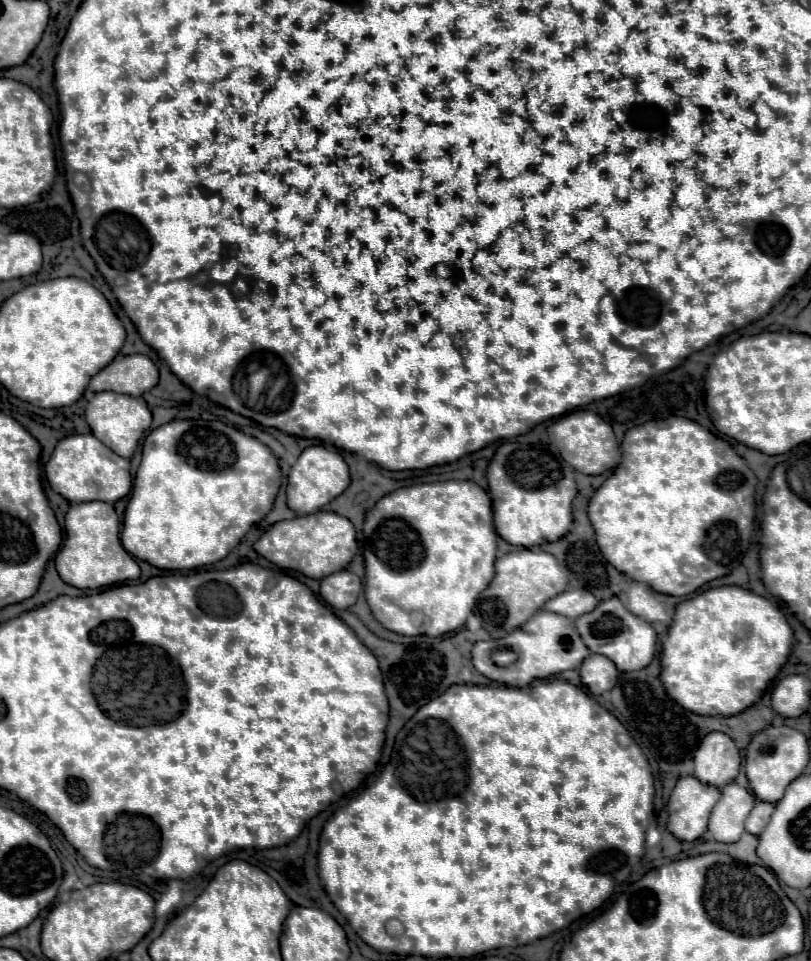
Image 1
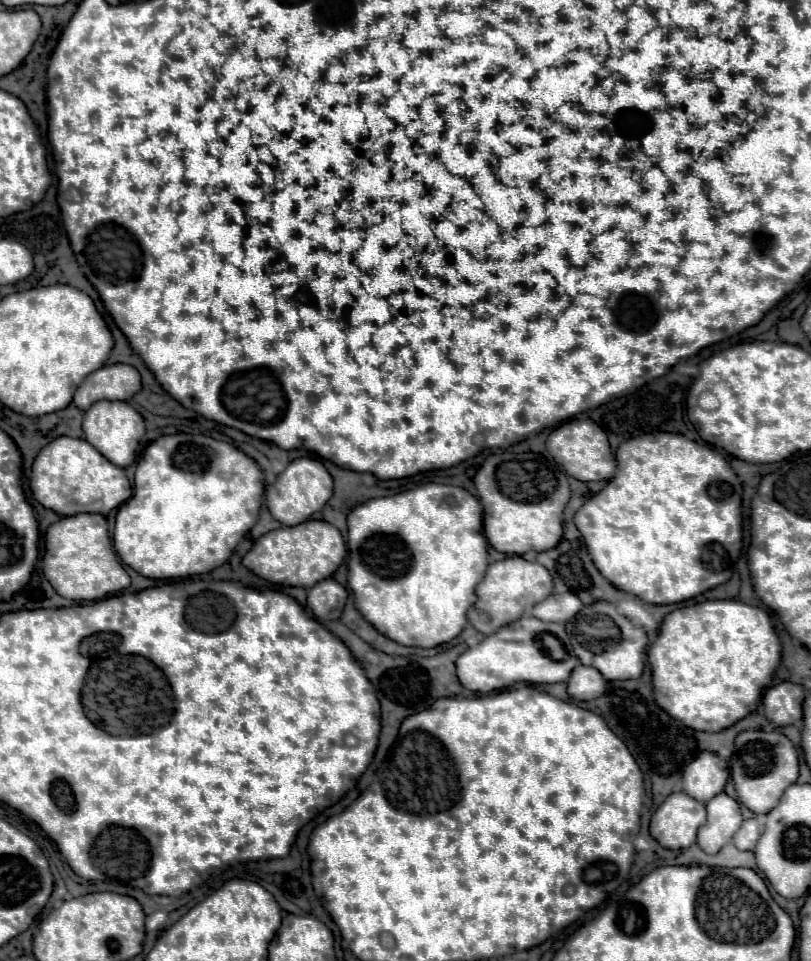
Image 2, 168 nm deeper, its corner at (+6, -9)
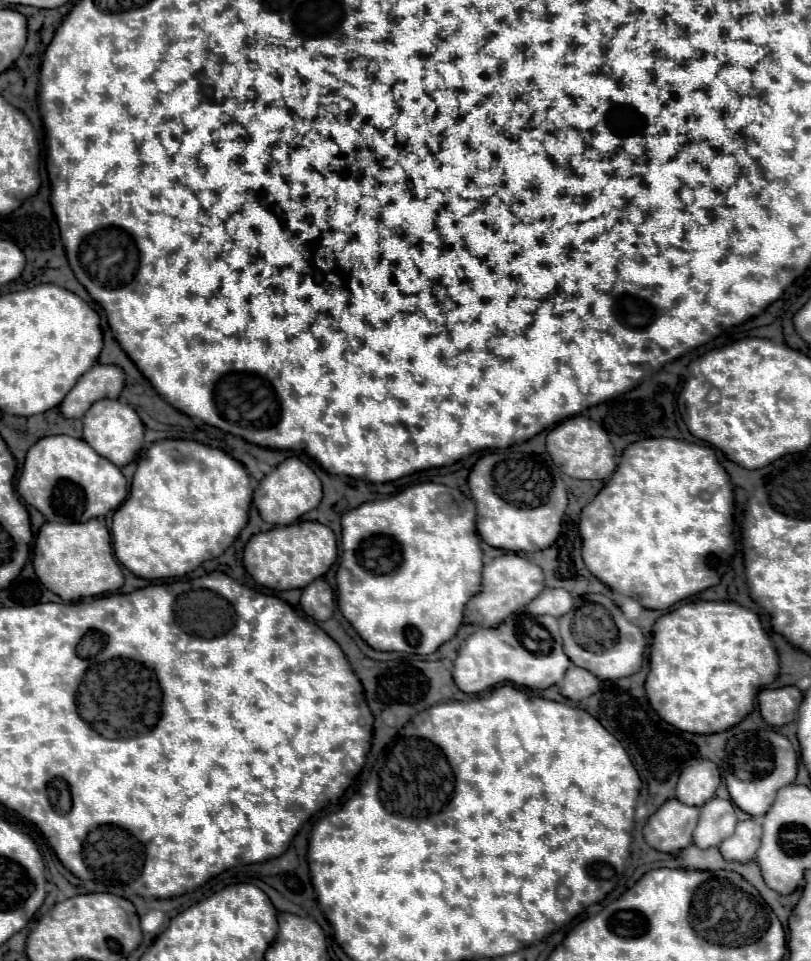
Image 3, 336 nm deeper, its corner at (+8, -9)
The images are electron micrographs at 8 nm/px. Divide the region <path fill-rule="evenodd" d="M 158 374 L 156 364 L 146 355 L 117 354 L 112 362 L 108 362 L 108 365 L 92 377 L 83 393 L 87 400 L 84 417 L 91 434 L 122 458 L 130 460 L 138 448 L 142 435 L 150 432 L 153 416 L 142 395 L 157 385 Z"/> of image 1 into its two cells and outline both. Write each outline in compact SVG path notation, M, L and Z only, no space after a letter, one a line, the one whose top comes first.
M141 354L121 355L108 362L87 389L93 393L112 391L131 397L141 397L159 382L159 371L150 357Z
M89 389L85 390L83 396L87 400L84 417L91 429L91 434L112 449L112 452L116 452L116 455L130 460L138 448L142 435L147 435L151 429L153 416L146 401L142 396L131 397L112 391L93 393Z

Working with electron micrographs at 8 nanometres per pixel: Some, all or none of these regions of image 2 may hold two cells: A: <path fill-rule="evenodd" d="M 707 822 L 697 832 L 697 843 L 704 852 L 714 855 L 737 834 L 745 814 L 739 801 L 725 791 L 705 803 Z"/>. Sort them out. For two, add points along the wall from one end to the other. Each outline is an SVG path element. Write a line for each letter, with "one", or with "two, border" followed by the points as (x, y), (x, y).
A: one

